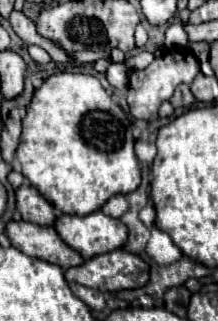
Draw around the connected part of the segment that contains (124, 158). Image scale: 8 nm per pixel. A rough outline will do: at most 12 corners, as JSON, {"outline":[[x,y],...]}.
{"outline":[[101,82],[35,90],[17,160],[63,214],[141,182],[131,122]]}

